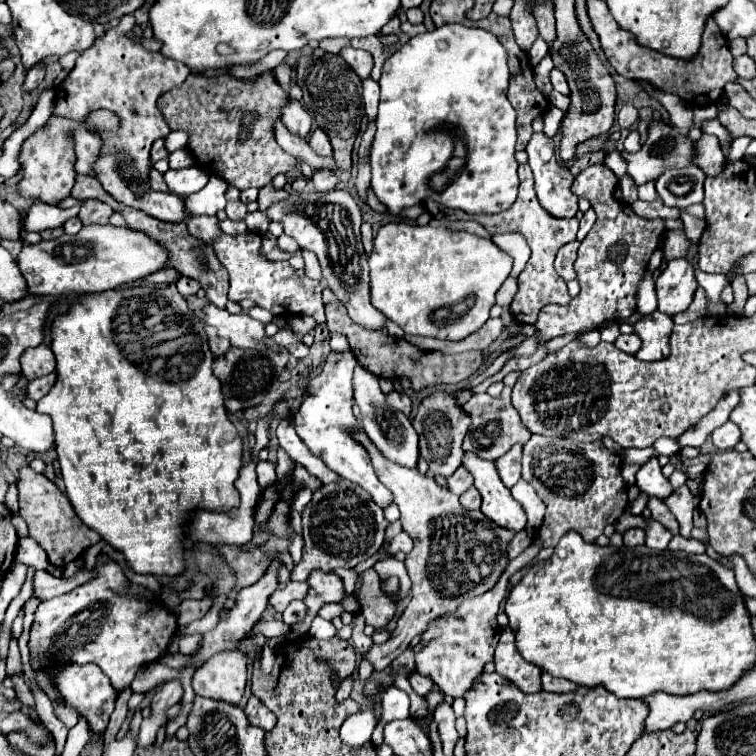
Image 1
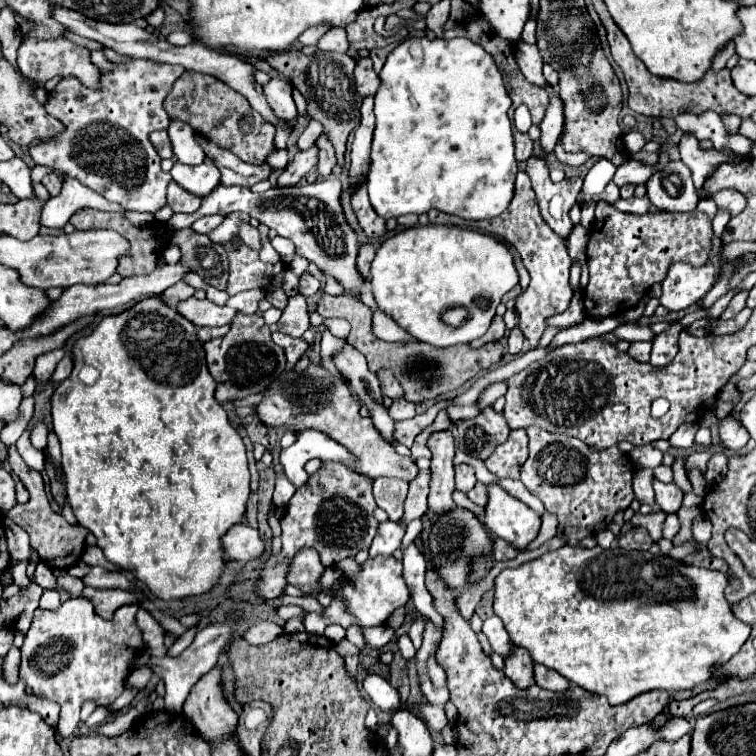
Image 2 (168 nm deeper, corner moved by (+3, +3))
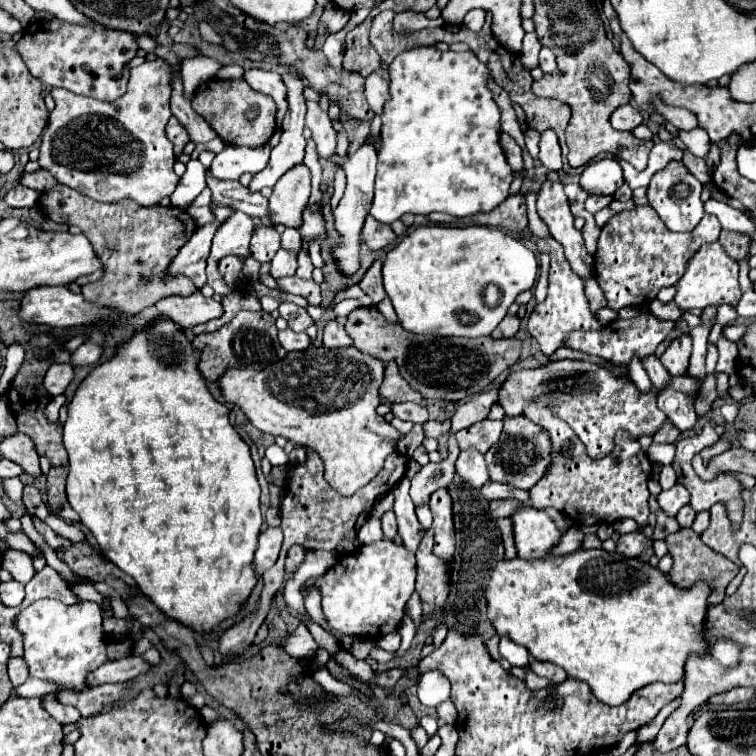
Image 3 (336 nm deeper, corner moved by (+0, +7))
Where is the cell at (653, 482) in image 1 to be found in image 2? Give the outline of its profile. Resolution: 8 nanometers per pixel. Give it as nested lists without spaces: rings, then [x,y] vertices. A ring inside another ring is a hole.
[[[653,479],[655,489],[655,501],[665,513],[675,513],[681,507],[683,493],[675,483],[661,483],[659,479]]]

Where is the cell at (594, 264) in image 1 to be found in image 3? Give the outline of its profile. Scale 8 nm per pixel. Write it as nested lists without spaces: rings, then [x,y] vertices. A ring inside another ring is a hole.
[[[650,205],[614,215],[602,227],[598,251],[594,255],[596,281],[608,299],[608,307],[618,311],[622,307],[640,307],[654,301],[660,289],[678,283],[690,255],[694,255],[694,251],[698,251],[704,243],[716,241],[720,231],[720,221],[708,213],[690,233],[672,233]]]

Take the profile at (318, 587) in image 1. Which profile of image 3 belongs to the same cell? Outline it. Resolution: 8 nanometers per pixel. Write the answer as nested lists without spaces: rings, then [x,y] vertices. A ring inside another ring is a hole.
[[[292,545],[286,555],[286,575],[292,575],[298,569],[298,565],[304,561],[304,557],[306,557],[306,549],[302,545]]]

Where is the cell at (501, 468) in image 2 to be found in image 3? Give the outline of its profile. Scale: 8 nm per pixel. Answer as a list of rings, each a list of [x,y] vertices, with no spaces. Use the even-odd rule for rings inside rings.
[[[506,415],[502,421],[504,421],[502,435],[498,443],[490,447],[490,451],[486,453],[490,479],[528,491],[550,469],[550,437],[546,435],[546,431],[542,431],[542,427],[538,427],[524,415],[518,415],[518,417]]]

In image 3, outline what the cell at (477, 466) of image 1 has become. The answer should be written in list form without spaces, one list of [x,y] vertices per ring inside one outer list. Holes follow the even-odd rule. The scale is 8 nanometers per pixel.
[[[522,507],[512,515],[516,549],[522,559],[542,559],[546,557],[564,535],[546,511],[534,507]]]

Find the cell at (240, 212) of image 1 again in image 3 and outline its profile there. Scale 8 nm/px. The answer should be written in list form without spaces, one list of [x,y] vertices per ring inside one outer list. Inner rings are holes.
[[[260,225],[258,229],[254,229],[252,243],[250,243],[250,253],[256,261],[270,263],[278,249],[280,249],[280,233],[274,227]]]

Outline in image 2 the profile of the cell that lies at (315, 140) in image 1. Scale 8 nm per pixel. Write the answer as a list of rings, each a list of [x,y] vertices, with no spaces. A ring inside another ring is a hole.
[[[315,143],[305,149],[305,151],[299,151],[293,161],[285,167],[285,171],[279,175],[279,185],[281,187],[289,187],[289,185],[295,185],[299,183],[315,165],[317,165],[317,147]]]

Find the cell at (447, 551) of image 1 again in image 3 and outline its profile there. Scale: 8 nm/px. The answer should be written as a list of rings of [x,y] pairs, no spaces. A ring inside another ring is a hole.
[[[310,345],[302,353],[288,353],[284,359],[272,363],[270,367],[264,367],[262,371],[228,367],[222,377],[218,377],[218,383],[222,397],[228,403],[238,405],[256,429],[270,435],[282,435],[298,445],[314,449],[324,461],[326,481],[336,491],[348,497],[364,487],[370,479],[374,479],[374,475],[378,475],[384,459],[396,449],[396,439],[400,439],[400,433],[376,413],[376,407],[380,405],[380,385],[384,379],[384,369],[386,363],[370,355],[362,355],[362,351],[358,351],[356,347],[326,349]]]

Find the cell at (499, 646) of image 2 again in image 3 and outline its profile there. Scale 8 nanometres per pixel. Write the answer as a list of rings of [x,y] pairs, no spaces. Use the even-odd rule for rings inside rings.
[[[508,637],[500,639],[500,655],[512,665],[512,667],[526,667],[530,663],[530,655],[526,651],[526,647],[516,645],[514,641],[510,641]]]

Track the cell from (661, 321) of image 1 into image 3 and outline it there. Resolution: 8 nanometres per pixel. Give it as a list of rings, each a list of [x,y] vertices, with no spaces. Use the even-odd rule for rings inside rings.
[[[680,335],[680,337],[676,337],[670,343],[670,347],[660,357],[660,361],[668,369],[670,375],[674,375],[674,377],[676,375],[686,375],[690,353],[692,353],[692,339],[690,339],[690,335]]]

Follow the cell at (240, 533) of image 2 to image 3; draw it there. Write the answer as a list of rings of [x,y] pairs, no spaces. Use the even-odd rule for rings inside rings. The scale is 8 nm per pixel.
[[[268,527],[266,531],[260,533],[258,549],[254,555],[254,569],[260,575],[276,563],[280,555],[280,547],[282,547],[282,529],[280,527]]]

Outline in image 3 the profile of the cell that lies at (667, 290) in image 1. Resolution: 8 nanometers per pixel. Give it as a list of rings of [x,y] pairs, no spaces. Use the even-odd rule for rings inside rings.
[[[714,241],[714,243],[706,243],[690,261],[686,267],[684,277],[676,283],[676,305],[680,309],[706,309],[706,307],[720,307],[724,303],[736,307],[740,297],[742,297],[742,289],[738,285],[738,263],[726,255],[724,247]]]

